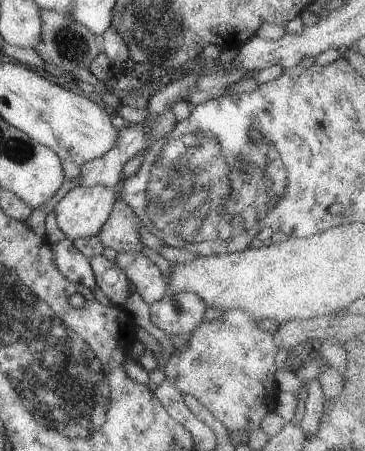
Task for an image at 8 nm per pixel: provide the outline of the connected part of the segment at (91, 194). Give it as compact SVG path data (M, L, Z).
M75 186L54 208L57 224L70 240L96 235L110 216L116 199L112 187Z

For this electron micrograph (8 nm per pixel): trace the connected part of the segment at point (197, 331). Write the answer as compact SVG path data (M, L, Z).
M239 310L224 311L215 319L204 320L191 332L190 337L181 348L176 349L162 369L165 378L172 386L175 386L183 396L194 396L196 400L206 406L227 428L229 432L234 430L250 432L260 428L260 421L273 412L277 405L279 386L276 382L275 372L278 370L275 356L279 348L273 341L273 336L260 329L257 321Z

